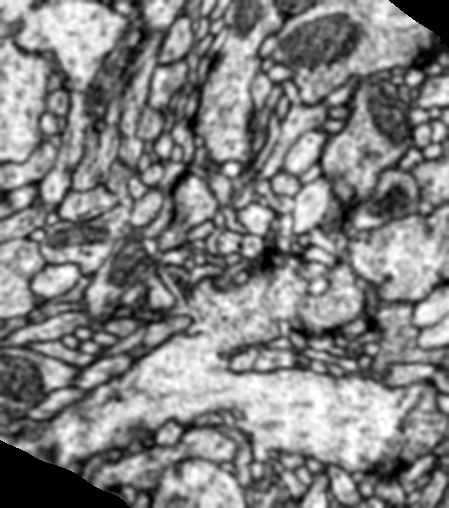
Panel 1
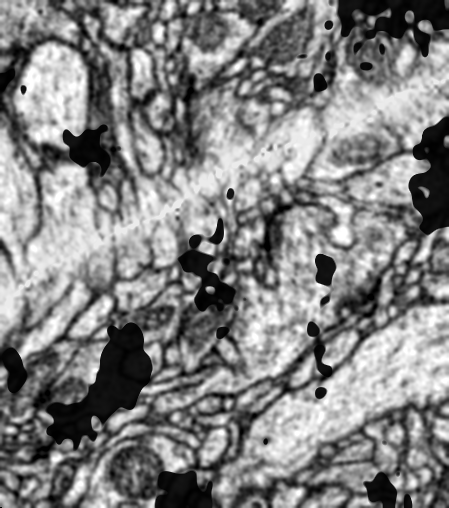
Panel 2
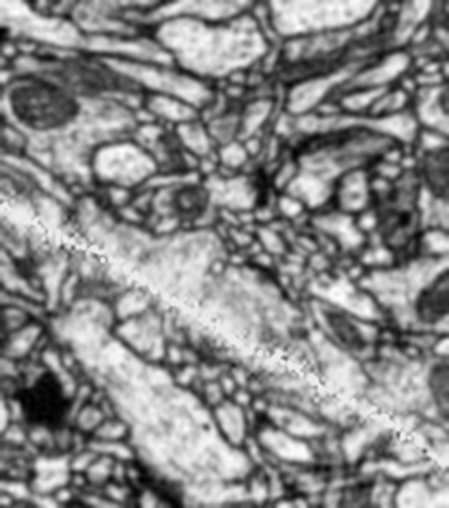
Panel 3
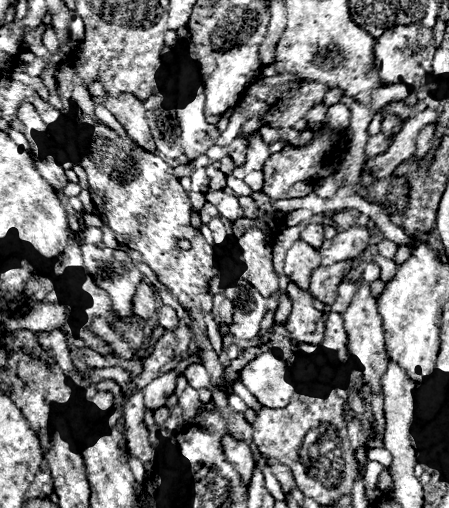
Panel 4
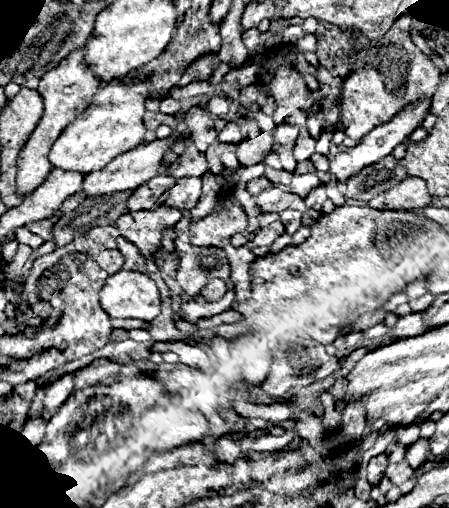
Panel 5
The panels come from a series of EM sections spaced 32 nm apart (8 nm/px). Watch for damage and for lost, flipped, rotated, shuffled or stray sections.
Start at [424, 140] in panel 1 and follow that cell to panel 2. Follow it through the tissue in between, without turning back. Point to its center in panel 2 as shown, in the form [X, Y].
[407, 53]

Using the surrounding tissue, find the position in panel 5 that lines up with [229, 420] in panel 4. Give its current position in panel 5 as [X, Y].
[130, 352]

